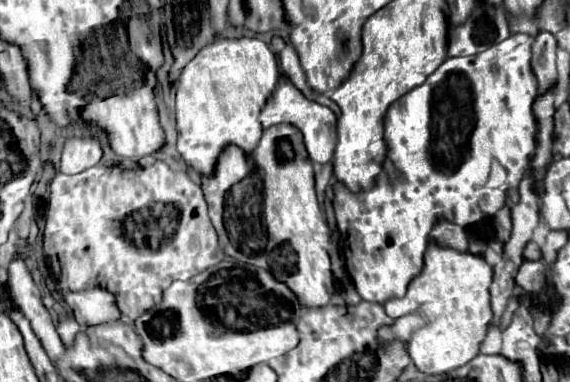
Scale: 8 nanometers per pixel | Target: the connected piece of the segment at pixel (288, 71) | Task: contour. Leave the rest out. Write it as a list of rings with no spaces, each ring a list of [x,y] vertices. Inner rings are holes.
[[[287,44],[280,52],[280,59],[283,72],[289,77],[292,83],[294,83],[294,85],[302,91],[303,95],[307,99],[330,107],[337,117],[341,115],[341,110],[336,103],[334,103],[328,96],[317,93],[309,87],[306,75],[303,73],[304,71],[298,58],[298,54],[290,44]]]

